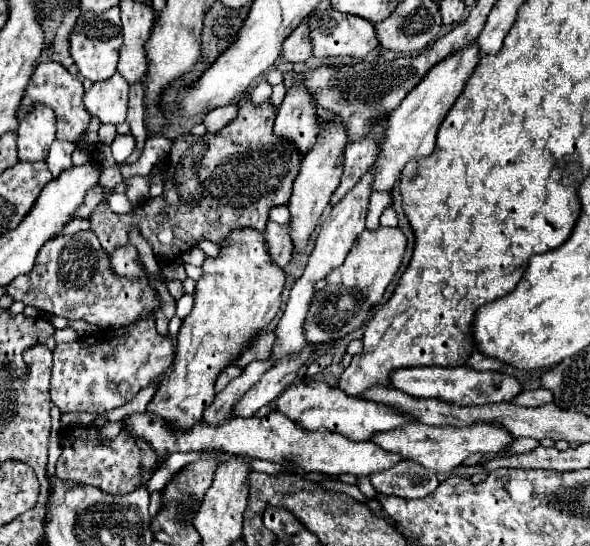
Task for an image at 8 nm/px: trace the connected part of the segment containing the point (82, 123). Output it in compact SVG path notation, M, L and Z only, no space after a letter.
M42 62L36 68L36 72L32 74L30 82L28 82L26 96L22 100L22 110L26 112L32 104L50 106L56 115L56 139L80 142L86 136L88 122L90 122L90 114L86 112L86 108L82 104L82 96L84 96L82 82L76 76L72 76L62 64L58 64L58 62Z

